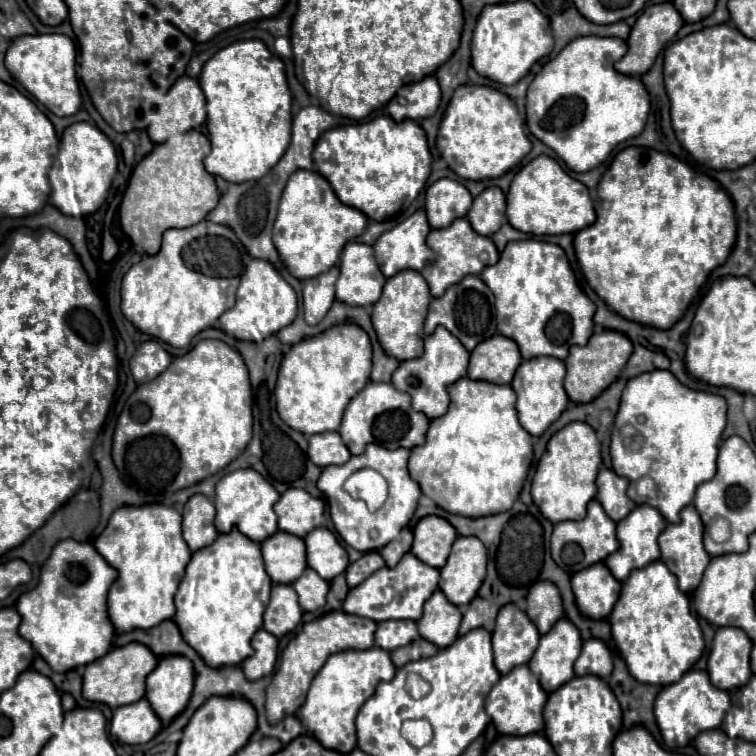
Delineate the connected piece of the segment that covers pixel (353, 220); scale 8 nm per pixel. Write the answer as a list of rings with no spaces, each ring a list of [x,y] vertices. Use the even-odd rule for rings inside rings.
[[[296,170],[282,192],[278,218],[274,222],[274,246],[288,272],[298,280],[308,280],[336,266],[346,242],[360,236],[368,218],[356,208],[348,208],[332,192],[328,180],[314,170]]]

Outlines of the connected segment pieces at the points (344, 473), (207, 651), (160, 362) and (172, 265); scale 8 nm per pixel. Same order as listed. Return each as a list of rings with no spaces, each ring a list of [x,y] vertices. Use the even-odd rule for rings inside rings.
[[[370,444],[364,454],[352,456],[346,464],[328,466],[328,468],[322,470],[320,480],[318,480],[318,490],[326,498],[326,504],[328,504],[328,510],[330,510],[330,518],[334,522],[336,532],[354,550],[358,550],[358,552],[370,552],[370,550],[374,552],[374,550],[380,550],[384,544],[392,542],[400,534],[400,530],[406,528],[408,522],[412,520],[414,510],[418,506],[418,498],[420,498],[422,492],[420,492],[420,486],[408,474],[408,468],[406,468],[408,456],[410,456],[410,450],[406,450],[406,448],[386,450],[382,446]],[[362,468],[372,468],[372,470],[380,472],[386,478],[388,488],[390,488],[384,508],[380,508],[376,512],[368,512],[368,508],[366,508],[366,504],[362,500],[350,498],[350,494],[342,488],[344,482],[346,482],[346,478],[350,474],[354,474],[356,470],[362,470]]]
[[[240,532],[220,534],[214,544],[192,554],[184,580],[174,596],[174,622],[186,644],[192,646],[210,668],[240,666],[252,656],[250,640],[260,630],[264,614],[260,598],[268,598],[270,588],[272,580],[264,570],[260,544]]]
[[[148,340],[142,346],[138,346],[136,354],[130,360],[130,370],[134,380],[140,384],[140,382],[154,380],[160,372],[168,368],[170,362],[172,362],[172,356],[160,346],[160,342]]]
[[[202,220],[190,228],[182,230],[166,230],[162,248],[154,256],[144,256],[138,264],[134,264],[120,288],[122,296],[122,314],[144,334],[158,338],[174,348],[184,348],[192,342],[192,338],[202,332],[204,328],[216,326],[220,314],[224,314],[228,308],[232,308],[236,300],[236,290],[240,283],[239,277],[222,278],[209,277],[196,270],[190,270],[182,262],[182,248],[190,244],[192,240],[206,236],[206,234],[216,234],[232,240],[238,244],[234,232],[228,226],[220,226],[208,220]]]

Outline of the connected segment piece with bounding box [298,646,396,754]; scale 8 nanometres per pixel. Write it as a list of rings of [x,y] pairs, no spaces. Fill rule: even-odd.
[[[382,648],[368,650],[346,650],[332,654],[326,664],[320,668],[316,678],[312,680],[308,698],[300,708],[298,716],[308,732],[324,744],[324,748],[332,748],[340,754],[352,752],[356,748],[356,714],[360,706],[374,694],[378,682],[388,682],[396,674],[396,666],[390,660],[390,652]]]

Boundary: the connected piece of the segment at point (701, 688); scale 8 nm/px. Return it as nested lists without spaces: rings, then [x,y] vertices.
[[[700,670],[686,672],[680,682],[662,688],[654,702],[654,716],[660,728],[662,740],[666,746],[688,746],[700,732],[718,728],[730,708],[730,696],[724,690],[718,690],[710,684],[708,674]]]

